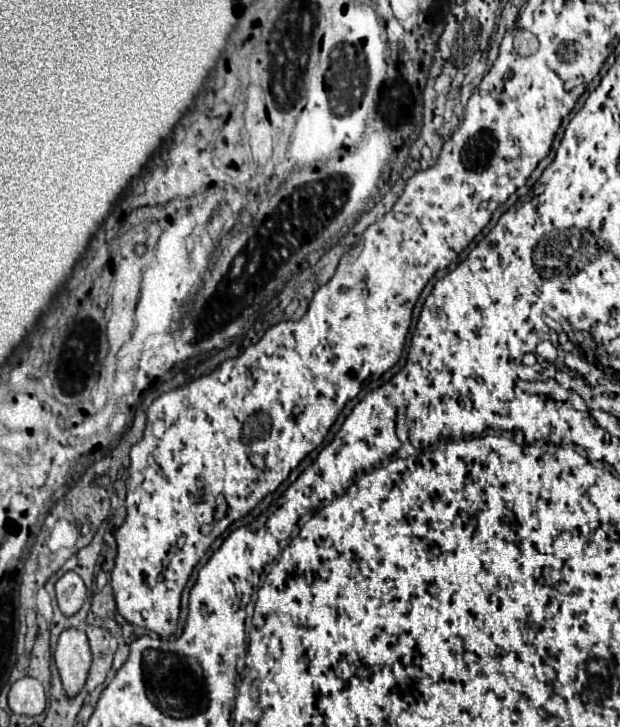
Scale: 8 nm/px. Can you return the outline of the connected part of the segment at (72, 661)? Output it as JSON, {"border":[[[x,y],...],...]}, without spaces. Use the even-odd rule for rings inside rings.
{"border":[[[66,629],[58,639],[54,661],[60,671],[66,695],[76,697],[84,689],[88,669],[92,663],[92,653],[86,635],[78,629]]]}

